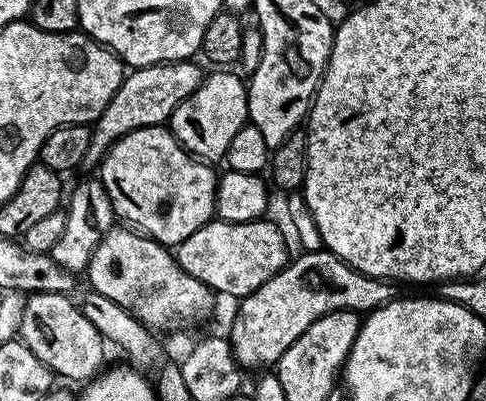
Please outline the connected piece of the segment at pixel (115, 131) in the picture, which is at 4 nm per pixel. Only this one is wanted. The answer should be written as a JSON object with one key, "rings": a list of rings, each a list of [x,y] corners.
{"rings":[[[188,59],[128,71],[124,75],[117,94],[113,94],[109,106],[105,106],[105,110],[93,125],[89,150],[85,150],[82,167],[91,168],[91,170],[98,169],[107,151],[125,134],[154,124],[166,125],[175,107],[185,102],[185,98],[189,98],[189,94],[193,94],[197,86],[201,86],[205,72],[195,63],[194,59]]]}

